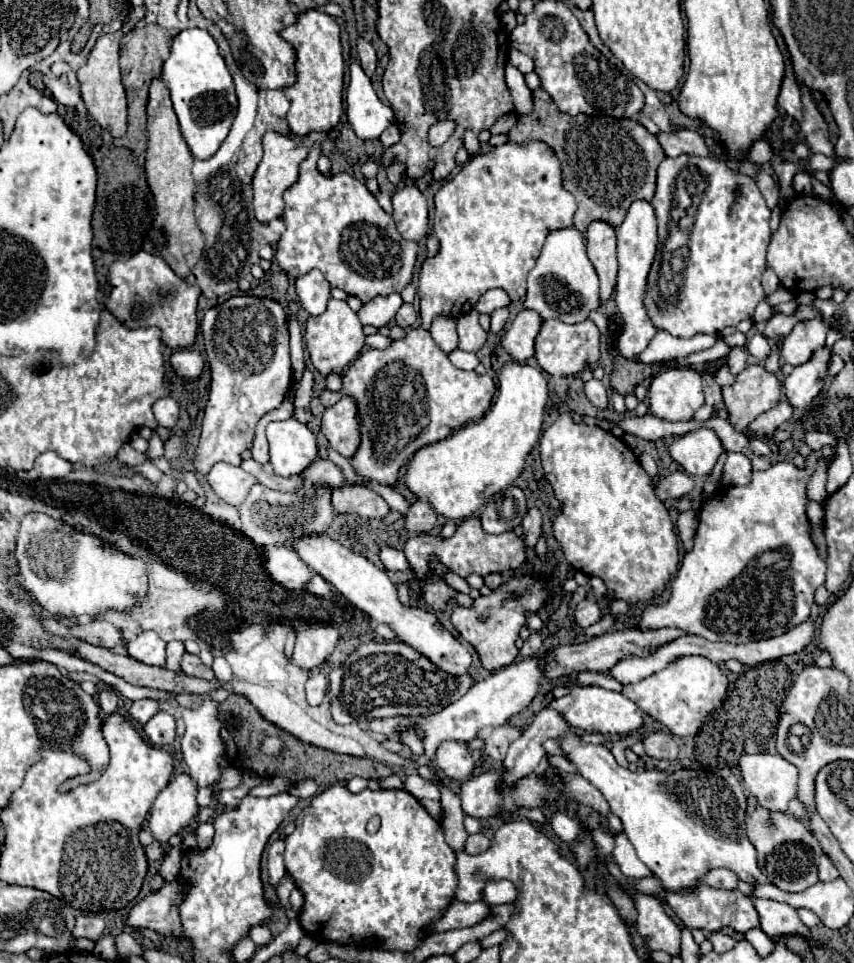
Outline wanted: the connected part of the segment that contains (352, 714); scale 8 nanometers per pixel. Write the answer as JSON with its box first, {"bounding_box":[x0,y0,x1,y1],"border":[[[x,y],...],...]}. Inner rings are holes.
{"bounding_box":[329,642,471,724],"border":[[[367,642],[349,654],[347,662],[329,674],[331,714],[337,724],[363,722],[369,718],[389,716],[429,716],[459,700],[471,688],[469,676],[451,676],[437,668],[411,646],[391,642]]]}

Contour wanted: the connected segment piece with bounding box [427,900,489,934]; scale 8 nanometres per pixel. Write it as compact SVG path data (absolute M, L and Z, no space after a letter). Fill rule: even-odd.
M453 900L449 908L443 912L443 916L427 926L427 932L447 932L455 928L469 928L473 924L479 924L489 914L489 904L485 902L473 902L465 904L459 900Z

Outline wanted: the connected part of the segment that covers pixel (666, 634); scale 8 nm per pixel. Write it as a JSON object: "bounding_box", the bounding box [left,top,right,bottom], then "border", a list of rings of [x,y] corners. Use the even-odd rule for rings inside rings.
{"bounding_box":[543,628,685,678],"border":[[[663,628],[663,630],[623,630],[623,632],[605,632],[603,636],[597,636],[593,640],[587,642],[579,642],[579,644],[569,644],[569,646],[557,646],[551,658],[543,660],[543,672],[549,678],[559,678],[559,676],[571,676],[577,674],[581,670],[593,670],[593,672],[607,672],[609,668],[613,668],[613,664],[617,664],[621,658],[629,656],[629,654],[637,654],[637,656],[645,656],[653,650],[657,650],[659,646],[663,646],[665,642],[671,642],[679,636],[683,636],[685,632],[675,630],[675,628]]]}

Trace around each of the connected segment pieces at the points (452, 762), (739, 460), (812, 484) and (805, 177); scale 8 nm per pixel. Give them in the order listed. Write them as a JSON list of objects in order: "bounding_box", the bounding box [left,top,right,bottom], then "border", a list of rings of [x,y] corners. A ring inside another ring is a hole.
[{"bounding_box":[437,742,475,782],"border":[[[443,742],[437,748],[437,766],[457,782],[463,782],[471,776],[475,768],[475,760],[465,742]]]},{"bounding_box":[721,452,753,486],"border":[[[727,452],[721,482],[725,486],[745,486],[745,484],[751,482],[751,476],[753,476],[753,470],[751,470],[749,458],[743,456],[743,454]]]},{"bounding_box":[805,466,829,502],"border":[[[817,466],[817,468],[813,470],[813,476],[811,476],[811,480],[809,480],[809,484],[807,484],[807,492],[805,492],[805,496],[807,496],[809,500],[821,502],[821,500],[825,498],[827,470],[829,470],[829,466]]]},{"bounding_box":[793,172,811,194],"border":[[[797,172],[797,176],[793,178],[793,188],[797,192],[805,192],[809,194],[811,192],[811,176],[807,172]]]}]

